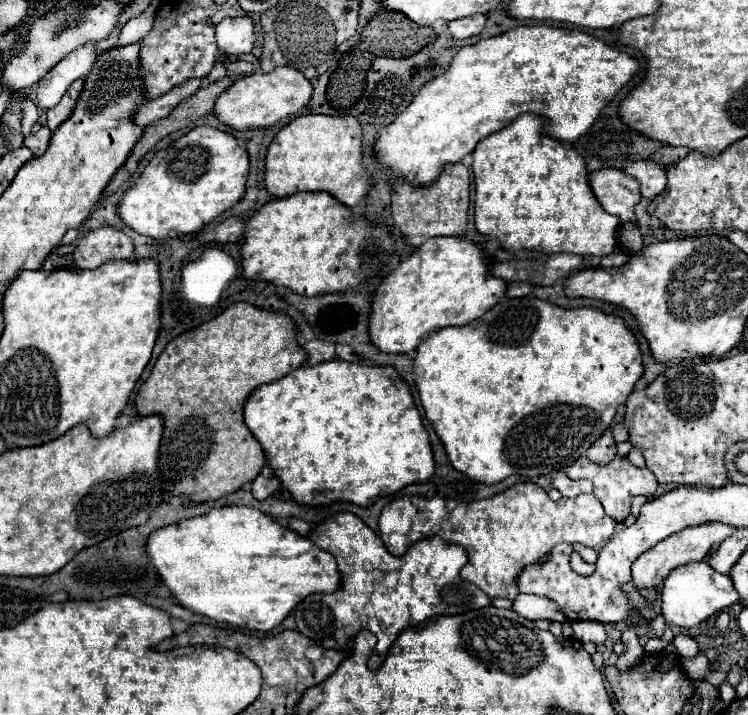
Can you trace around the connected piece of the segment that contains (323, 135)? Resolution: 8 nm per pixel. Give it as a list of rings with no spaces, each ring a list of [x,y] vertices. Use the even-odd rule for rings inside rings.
[[[298,116],[274,136],[266,154],[264,184],[276,198],[296,192],[328,192],[352,208],[366,198],[368,172],[362,166],[362,130],[352,116]]]

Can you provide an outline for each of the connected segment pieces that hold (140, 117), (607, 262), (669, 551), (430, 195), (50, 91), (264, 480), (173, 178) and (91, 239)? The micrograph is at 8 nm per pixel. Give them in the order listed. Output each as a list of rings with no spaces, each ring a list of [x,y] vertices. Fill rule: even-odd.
[[[194,78],[194,80],[184,82],[182,86],[172,88],[168,94],[160,96],[160,98],[156,98],[156,100],[144,102],[144,104],[134,112],[134,124],[138,124],[138,126],[144,128],[146,124],[150,124],[150,122],[154,122],[154,120],[166,118],[174,106],[178,106],[184,98],[188,98],[188,96],[192,96],[196,90],[200,90],[200,86],[202,86],[202,80]]]
[[[620,248],[614,252],[614,254],[610,254],[610,256],[606,256],[606,258],[602,258],[602,262],[600,262],[600,266],[604,266],[604,268],[612,268],[612,266],[622,266],[624,262],[628,260],[628,252],[620,252]]]
[[[702,524],[702,526],[692,526],[692,528],[686,528],[678,534],[672,534],[670,538],[662,540],[660,544],[656,544],[654,548],[650,548],[648,552],[644,552],[634,564],[632,564],[632,580],[634,580],[634,586],[640,588],[640,590],[648,590],[648,588],[658,588],[664,578],[676,568],[676,566],[682,566],[682,564],[688,564],[688,562],[698,562],[698,560],[704,560],[712,548],[712,544],[720,544],[726,536],[732,534],[732,528],[726,526],[726,524]]]
[[[450,164],[428,188],[392,184],[392,220],[406,244],[418,248],[432,236],[464,236],[470,206],[470,172],[462,164]]]
[[[86,44],[84,48],[76,48],[76,52],[70,52],[70,56],[60,60],[60,64],[56,64],[56,68],[52,68],[36,86],[38,108],[48,110],[56,106],[74,80],[88,76],[96,56],[96,46]]]
[[[264,466],[260,470],[260,474],[256,476],[256,480],[250,486],[250,492],[256,500],[266,500],[268,496],[272,496],[276,490],[280,488],[280,480],[274,476],[270,466]]]
[[[198,126],[188,134],[184,134],[182,138],[178,138],[170,148],[158,150],[152,156],[152,160],[148,162],[136,184],[124,192],[118,204],[118,216],[134,232],[156,240],[192,234],[202,226],[210,224],[214,218],[218,218],[222,212],[232,208],[242,198],[248,178],[248,166],[250,166],[248,152],[238,146],[234,136],[210,126]]]
[[[112,226],[88,232],[76,246],[72,258],[80,270],[96,270],[108,260],[130,260],[134,254],[132,240]]]

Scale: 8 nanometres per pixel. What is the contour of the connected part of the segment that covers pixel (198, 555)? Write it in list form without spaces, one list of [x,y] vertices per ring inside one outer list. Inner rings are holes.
[[[248,506],[214,508],[204,516],[182,520],[178,526],[172,524],[160,528],[148,538],[146,552],[164,584],[184,608],[216,622],[226,622],[248,630],[268,632],[276,628],[296,604],[310,596],[310,592],[336,592],[336,588],[340,588],[340,570],[338,564],[334,564],[332,554],[282,526],[272,516]]]

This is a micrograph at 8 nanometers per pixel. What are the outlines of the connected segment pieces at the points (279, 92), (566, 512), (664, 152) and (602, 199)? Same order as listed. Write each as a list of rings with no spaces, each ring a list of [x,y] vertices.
[[[280,66],[270,74],[254,72],[250,76],[238,78],[230,88],[226,88],[218,96],[214,104],[214,114],[222,124],[234,130],[268,128],[302,110],[310,102],[310,96],[312,96],[312,84],[304,80],[304,74],[290,66]]]
[[[532,482],[514,484],[492,498],[470,504],[446,498],[402,496],[386,504],[380,514],[380,536],[392,556],[402,556],[418,540],[440,536],[446,542],[466,548],[468,564],[460,572],[466,582],[476,584],[490,598],[510,600],[520,594],[516,586],[520,572],[546,556],[556,544],[578,542],[596,548],[612,538],[614,528],[616,520],[606,516],[594,494],[580,494],[554,502],[544,488]]]
[[[662,146],[660,152],[654,152],[650,160],[662,164],[662,166],[668,166],[672,162],[678,162],[680,158],[684,158],[688,154],[688,148],[676,148],[676,146]]]
[[[602,168],[588,176],[590,188],[600,206],[622,222],[636,220],[634,206],[640,202],[640,184],[618,168]]]

